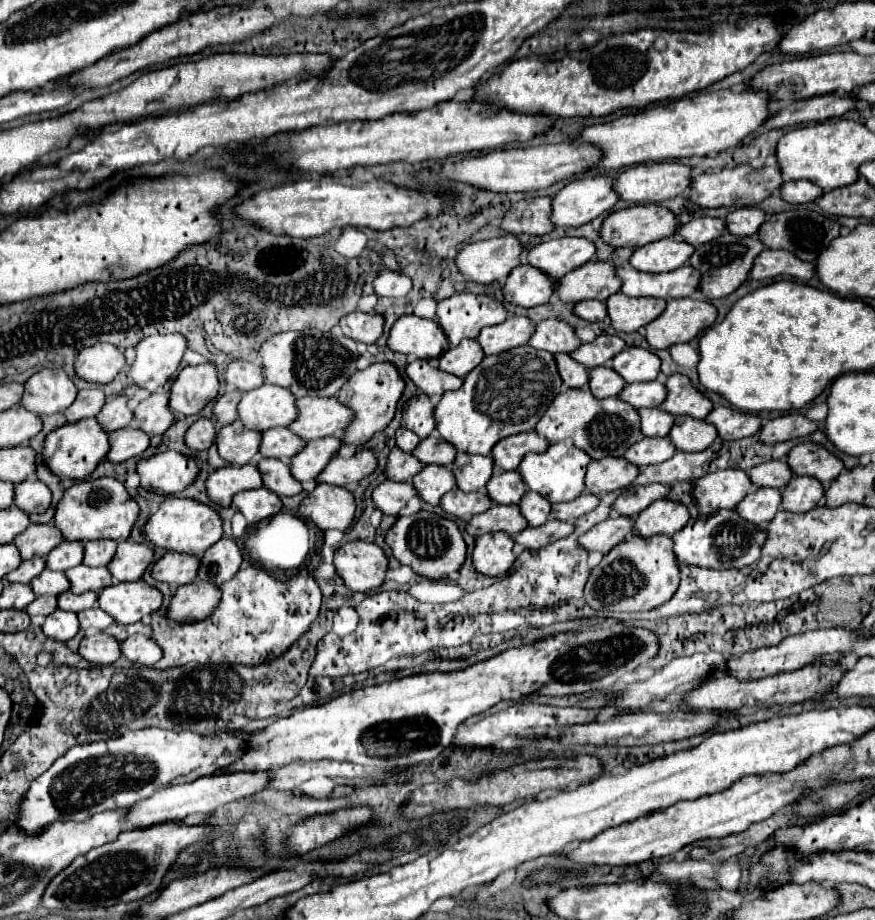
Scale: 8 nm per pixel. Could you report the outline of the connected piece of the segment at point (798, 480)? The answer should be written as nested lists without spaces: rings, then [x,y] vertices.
[[[793,476],[789,484],[781,490],[781,508],[787,512],[807,512],[815,508],[825,496],[823,484],[819,480],[807,480],[807,476]]]

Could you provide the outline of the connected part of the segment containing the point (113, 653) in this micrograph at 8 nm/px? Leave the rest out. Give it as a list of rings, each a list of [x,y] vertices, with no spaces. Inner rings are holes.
[[[105,632],[85,634],[77,652],[87,662],[105,666],[105,664],[113,664],[119,658],[119,642]]]

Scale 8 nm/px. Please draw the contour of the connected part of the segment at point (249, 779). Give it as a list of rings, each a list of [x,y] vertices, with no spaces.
[[[231,772],[231,774],[203,776],[203,778],[199,778],[191,784],[161,788],[151,798],[133,804],[131,810],[127,812],[127,820],[129,820],[131,828],[147,828],[147,826],[161,824],[161,822],[183,820],[189,814],[211,814],[219,806],[225,806],[229,802],[241,800],[241,798],[253,796],[253,794],[259,794],[265,788],[267,782],[269,782],[269,776],[267,774],[257,774],[257,772]]]

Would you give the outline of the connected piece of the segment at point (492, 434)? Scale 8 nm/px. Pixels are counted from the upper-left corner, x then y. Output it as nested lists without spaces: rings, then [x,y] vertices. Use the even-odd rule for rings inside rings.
[[[525,344],[525,346],[513,348],[511,352],[503,352],[499,356],[485,356],[483,362],[467,374],[459,390],[443,394],[443,398],[435,406],[435,428],[441,434],[441,438],[453,444],[459,452],[489,456],[491,448],[501,438],[533,430],[535,424],[539,422],[539,416],[543,416],[551,400],[561,392],[561,386],[563,382],[559,380],[557,364],[551,352],[539,352],[529,344]]]

